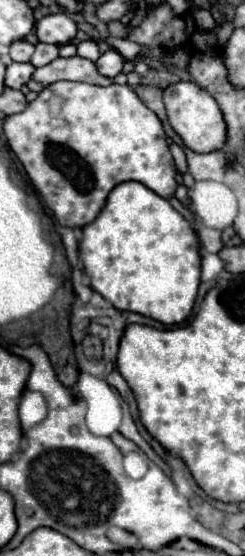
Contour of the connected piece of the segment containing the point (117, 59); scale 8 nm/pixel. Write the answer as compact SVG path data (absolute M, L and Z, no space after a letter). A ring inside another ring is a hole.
M108 50L106 54L102 54L98 60L96 60L96 66L98 66L98 72L108 76L108 78L114 78L116 74L122 72L122 66L124 66L124 58L116 52L116 50Z

